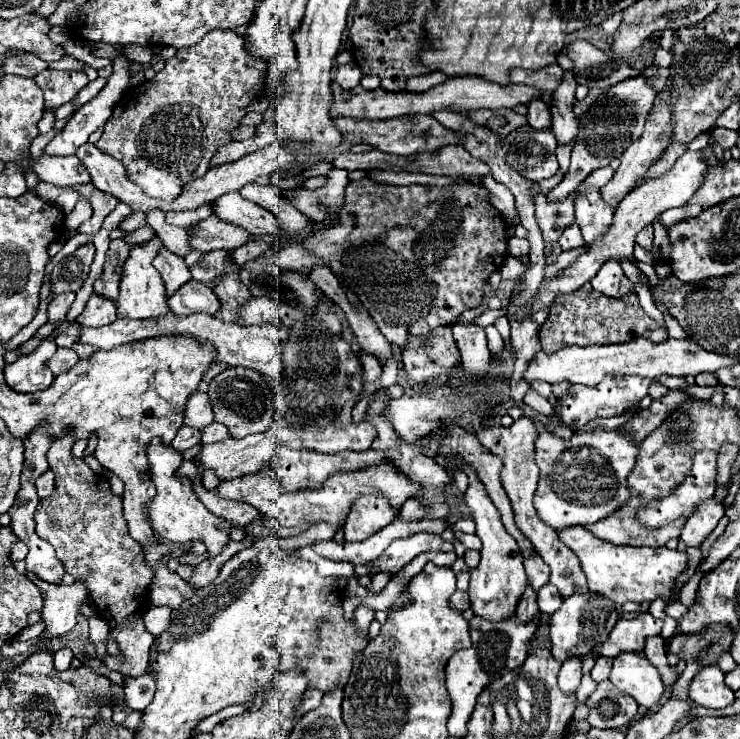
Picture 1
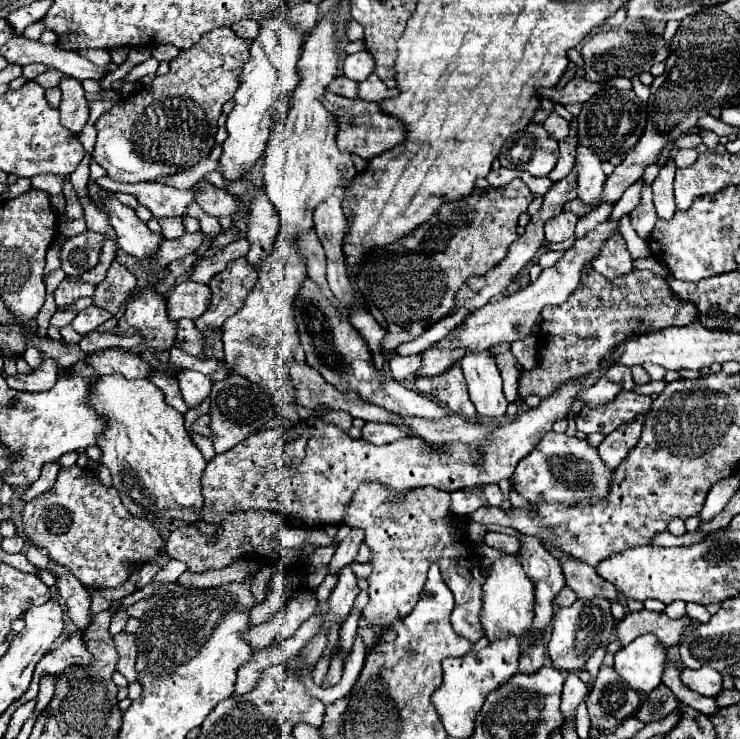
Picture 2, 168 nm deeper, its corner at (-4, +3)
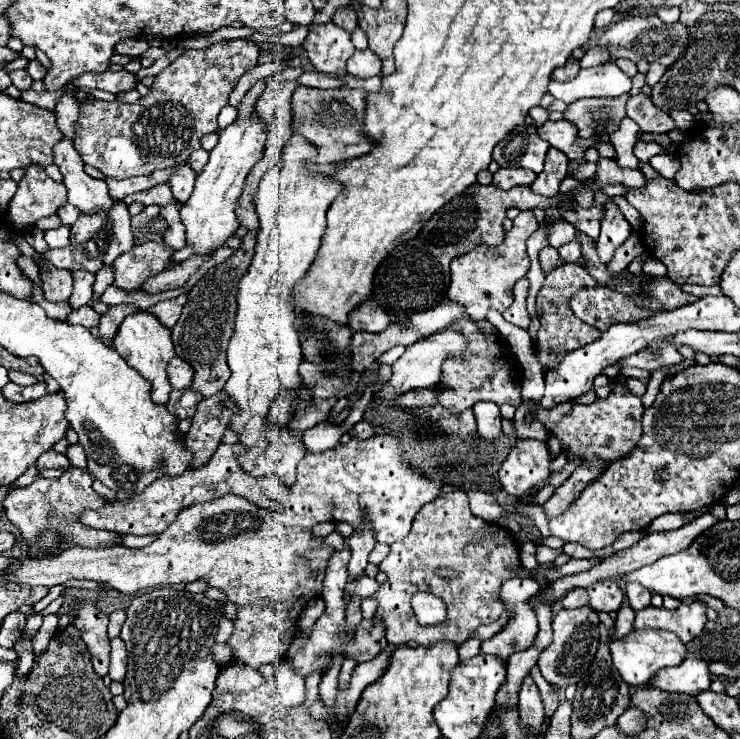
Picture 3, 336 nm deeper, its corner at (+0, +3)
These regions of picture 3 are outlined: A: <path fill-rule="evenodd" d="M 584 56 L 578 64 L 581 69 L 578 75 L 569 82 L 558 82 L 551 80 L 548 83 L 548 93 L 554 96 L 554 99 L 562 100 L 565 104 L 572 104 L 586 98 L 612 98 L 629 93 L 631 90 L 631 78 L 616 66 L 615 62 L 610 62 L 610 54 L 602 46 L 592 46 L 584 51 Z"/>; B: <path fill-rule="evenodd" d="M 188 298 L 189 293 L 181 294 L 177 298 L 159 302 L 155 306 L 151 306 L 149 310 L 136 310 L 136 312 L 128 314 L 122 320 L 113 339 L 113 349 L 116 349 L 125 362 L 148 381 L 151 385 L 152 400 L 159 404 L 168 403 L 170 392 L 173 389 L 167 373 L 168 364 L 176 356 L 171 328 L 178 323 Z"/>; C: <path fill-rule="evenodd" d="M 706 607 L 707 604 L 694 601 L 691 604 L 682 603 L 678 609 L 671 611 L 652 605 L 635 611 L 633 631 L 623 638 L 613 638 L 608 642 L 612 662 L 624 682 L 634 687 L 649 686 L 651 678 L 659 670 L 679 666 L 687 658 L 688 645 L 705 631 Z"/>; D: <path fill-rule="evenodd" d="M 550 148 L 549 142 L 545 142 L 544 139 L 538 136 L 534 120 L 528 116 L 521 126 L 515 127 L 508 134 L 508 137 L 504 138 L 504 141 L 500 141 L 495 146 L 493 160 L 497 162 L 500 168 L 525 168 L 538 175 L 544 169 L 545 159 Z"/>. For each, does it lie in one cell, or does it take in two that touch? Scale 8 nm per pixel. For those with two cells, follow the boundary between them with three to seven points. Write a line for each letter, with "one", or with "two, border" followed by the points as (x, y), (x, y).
A: two, border (609, 61), (595, 65), (581, 69)
B: two, border (148, 311), (159, 321), (170, 329)
C: two, border (633, 630), (647, 628), (664, 629), (671, 631), (687, 645)
D: one

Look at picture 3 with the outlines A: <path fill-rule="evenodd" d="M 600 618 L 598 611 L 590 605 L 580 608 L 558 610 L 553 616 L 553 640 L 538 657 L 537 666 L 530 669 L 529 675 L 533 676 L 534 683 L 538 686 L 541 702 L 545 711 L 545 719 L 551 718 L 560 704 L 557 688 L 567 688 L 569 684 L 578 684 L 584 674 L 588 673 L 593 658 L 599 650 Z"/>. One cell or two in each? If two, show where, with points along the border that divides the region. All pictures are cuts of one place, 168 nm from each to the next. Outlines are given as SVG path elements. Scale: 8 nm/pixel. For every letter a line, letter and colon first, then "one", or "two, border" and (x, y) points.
A: two, border (537, 666), (539, 672), (556, 688)

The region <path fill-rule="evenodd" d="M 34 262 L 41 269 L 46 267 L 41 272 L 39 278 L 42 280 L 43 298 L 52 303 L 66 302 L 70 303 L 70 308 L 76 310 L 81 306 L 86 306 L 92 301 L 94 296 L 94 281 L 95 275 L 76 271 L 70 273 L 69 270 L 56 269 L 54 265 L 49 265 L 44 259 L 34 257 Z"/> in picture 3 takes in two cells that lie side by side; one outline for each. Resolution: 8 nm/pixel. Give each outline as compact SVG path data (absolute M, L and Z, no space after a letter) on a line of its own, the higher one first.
M34 257L33 259L41 269L44 267L48 269L46 274L44 270L39 276L43 283L41 288L44 295L43 298L52 303L66 302L71 298L71 294L75 289L72 273L69 270L56 269L54 265L49 265L39 257Z
M76 271L72 273L75 282L75 289L71 294L71 298L67 301L70 303L70 308L76 310L81 306L86 306L92 301L94 296L94 281L95 275L91 273L84 273L83 271Z

